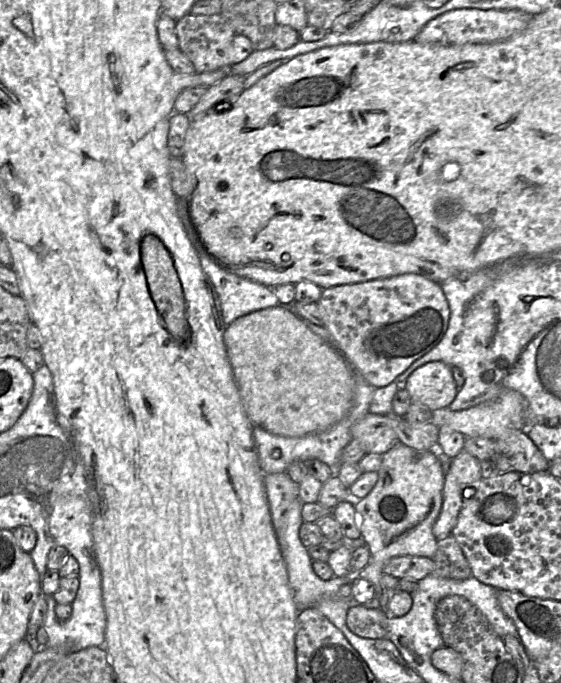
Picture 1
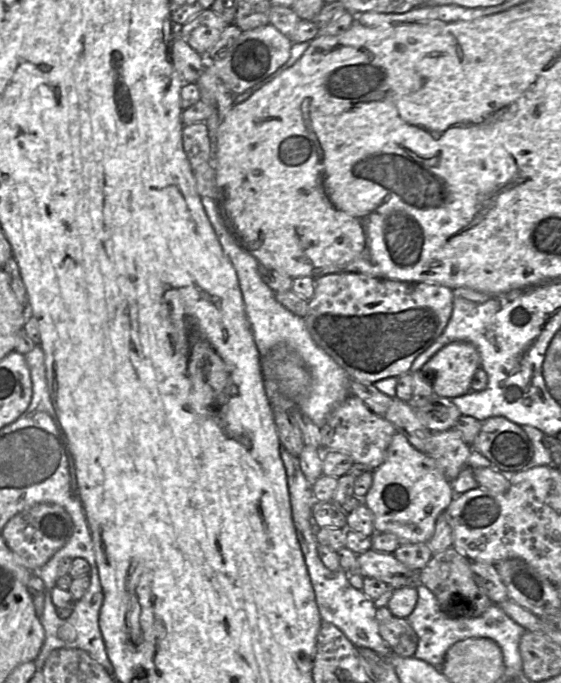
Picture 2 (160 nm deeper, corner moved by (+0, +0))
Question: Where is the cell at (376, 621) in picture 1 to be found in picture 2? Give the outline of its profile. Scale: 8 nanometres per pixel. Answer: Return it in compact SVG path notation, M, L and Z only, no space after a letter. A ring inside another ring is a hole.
M385 606L377 608L376 620L381 637L391 647L393 653L402 657L414 656L418 636L405 618L396 617Z

